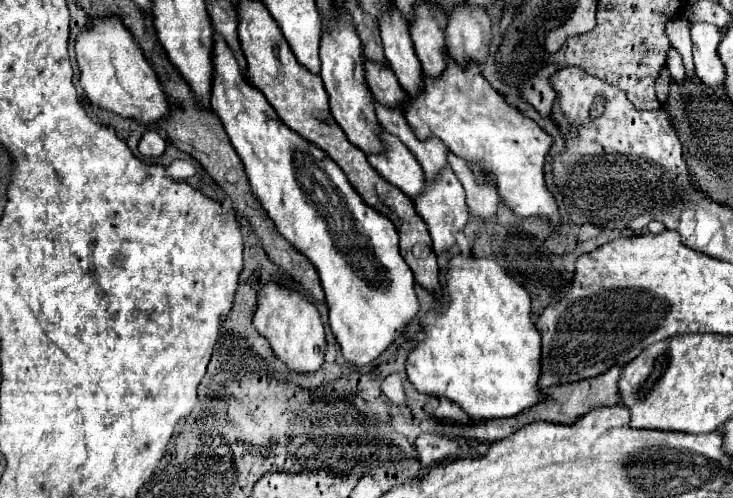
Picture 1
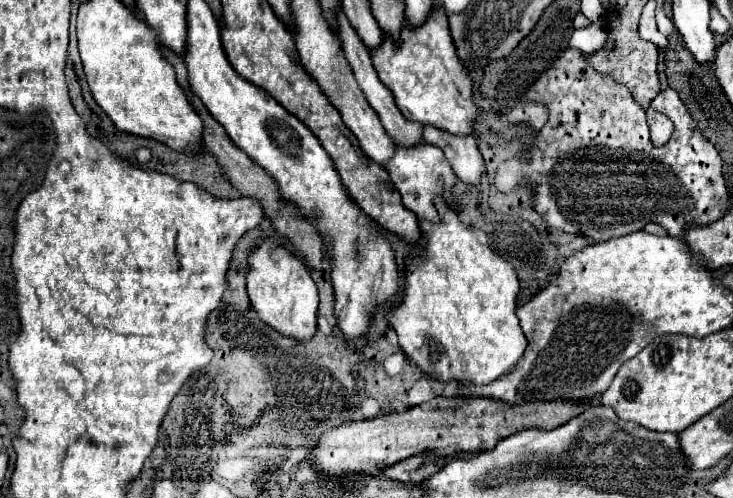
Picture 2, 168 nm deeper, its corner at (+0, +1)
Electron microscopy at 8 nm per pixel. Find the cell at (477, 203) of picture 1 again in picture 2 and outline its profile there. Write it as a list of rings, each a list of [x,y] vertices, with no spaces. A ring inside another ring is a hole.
[[[424,125],[424,139],[440,147],[456,171],[458,179],[466,185],[480,185],[480,179],[486,173],[486,161],[478,149],[478,141],[472,135],[456,137],[446,131],[436,131],[434,127]]]

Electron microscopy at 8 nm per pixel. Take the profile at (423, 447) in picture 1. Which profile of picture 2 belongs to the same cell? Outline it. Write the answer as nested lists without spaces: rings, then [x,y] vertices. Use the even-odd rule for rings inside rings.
[[[420,453],[420,455],[414,455],[414,457],[408,457],[408,459],[404,459],[404,461],[398,461],[398,463],[394,463],[392,467],[388,467],[388,469],[384,469],[384,475],[388,475],[390,479],[396,479],[396,481],[408,481],[410,479],[410,475],[424,463],[424,459],[426,459],[426,453]]]

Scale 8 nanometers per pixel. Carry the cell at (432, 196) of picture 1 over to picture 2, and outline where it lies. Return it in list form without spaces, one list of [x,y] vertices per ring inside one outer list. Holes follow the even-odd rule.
[[[426,143],[424,147],[420,147],[420,151],[404,151],[404,147],[398,147],[396,151],[396,159],[392,159],[392,163],[388,163],[386,171],[390,173],[392,183],[396,185],[396,189],[402,195],[402,203],[420,217],[420,221],[432,221],[432,223],[440,223],[440,215],[436,209],[436,197],[442,197],[444,201],[448,201],[450,197],[450,189],[454,189],[456,185],[456,175],[450,167],[450,163],[446,161],[444,153]]]

